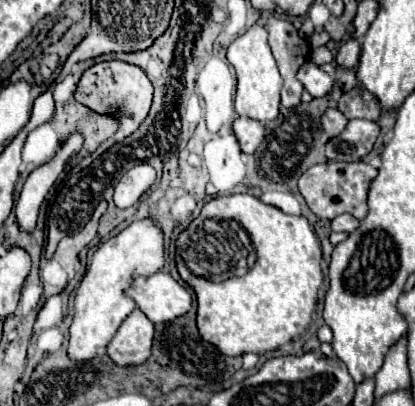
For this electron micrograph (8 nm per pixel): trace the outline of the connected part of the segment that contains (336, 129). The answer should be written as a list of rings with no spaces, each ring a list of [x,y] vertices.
[[[328,108],[326,114],[322,116],[322,128],[324,132],[328,132],[328,136],[338,136],[348,124],[348,118],[336,110],[336,108]]]

